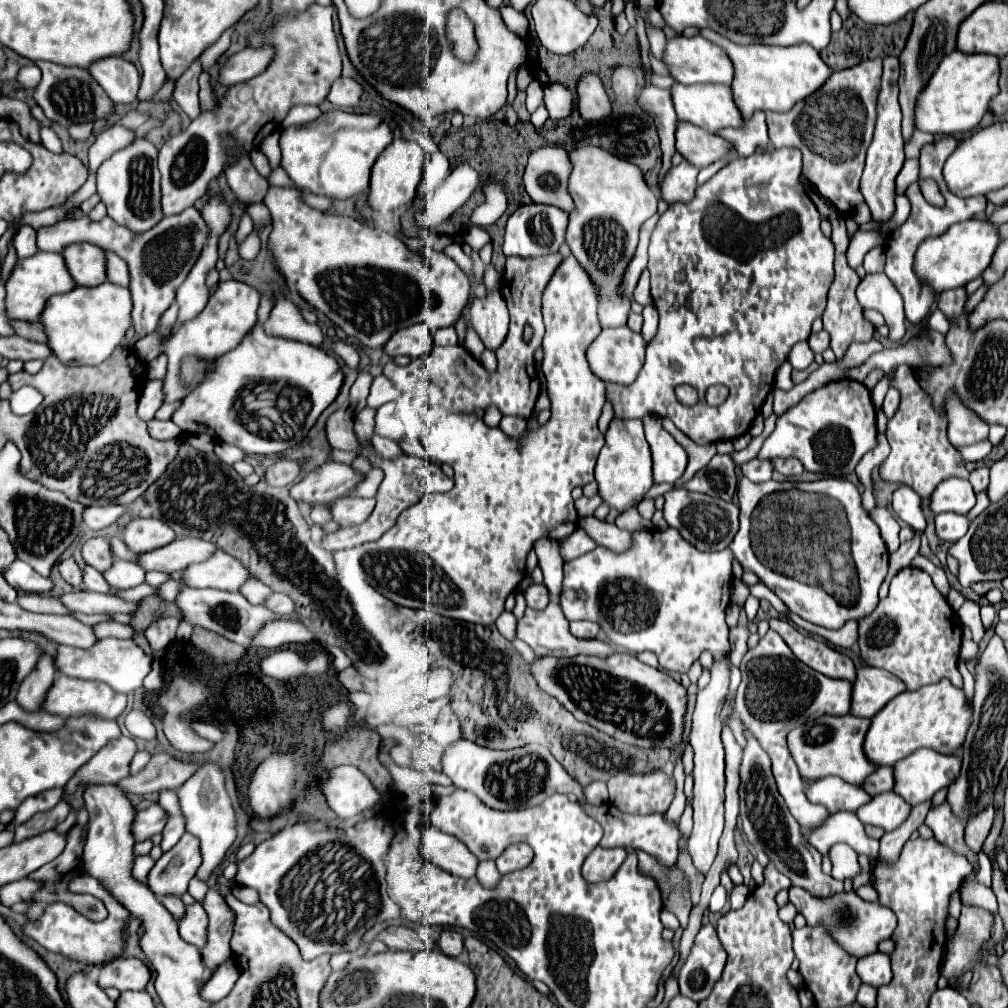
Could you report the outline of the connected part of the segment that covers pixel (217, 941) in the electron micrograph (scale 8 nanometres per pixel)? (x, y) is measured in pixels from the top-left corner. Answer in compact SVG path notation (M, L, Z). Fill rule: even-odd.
M209 888L203 908L209 916L209 936L207 936L207 946L201 950L203 964L211 970L221 966L231 958L231 936L233 936L233 920L235 912L227 906L225 898L219 894L219 890Z

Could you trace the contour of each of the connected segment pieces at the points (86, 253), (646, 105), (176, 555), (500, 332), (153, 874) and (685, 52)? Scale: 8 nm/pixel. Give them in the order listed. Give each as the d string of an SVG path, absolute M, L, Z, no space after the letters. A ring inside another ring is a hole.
M71 244L63 250L65 264L77 286L97 286L107 280L107 254L95 244Z
M647 84L639 96L639 106L657 124L657 132L661 138L661 150L663 150L663 170L659 174L659 180L661 180L665 176L665 172L669 170L671 156L675 152L677 116L675 116L675 108L671 104L671 90L663 90L663 88Z
M177 538L165 548L141 554L139 566L143 566L145 570L159 570L171 574L187 568L187 564L197 564L207 560L207 556L213 556L217 550L219 550L217 544L199 538Z
M499 288L487 290L485 298L473 300L469 308L469 320L473 330L481 336L485 348L497 350L503 344L507 336L509 314L507 314L507 304Z
M183 834L181 840L157 860L157 864L149 872L147 884L157 896L183 896L199 864L199 840L195 840L195 836L191 834Z
M701 34L685 38L677 36L667 42L665 50L665 64L669 66L671 76L681 84L727 84L731 86L731 80L735 78L735 68L731 64L731 58L723 48L711 40L705 40Z

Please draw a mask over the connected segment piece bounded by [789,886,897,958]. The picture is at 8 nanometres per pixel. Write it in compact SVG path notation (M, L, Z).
M791 886L789 888L789 902L795 904L797 912L805 916L807 926L823 926L825 932L851 956L863 958L877 952L879 942L889 940L897 928L895 912L891 908L883 908L879 902L867 902L857 896L855 890L837 892L825 898L811 896L805 888Z

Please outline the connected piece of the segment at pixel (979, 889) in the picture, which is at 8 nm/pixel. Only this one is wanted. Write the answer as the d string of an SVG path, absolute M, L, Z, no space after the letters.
M965 884L961 888L961 898L967 904L977 904L977 906L981 906L985 910L997 912L997 898L995 898L995 894L993 894L991 888L987 888L983 884Z

